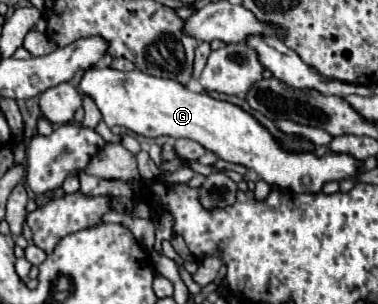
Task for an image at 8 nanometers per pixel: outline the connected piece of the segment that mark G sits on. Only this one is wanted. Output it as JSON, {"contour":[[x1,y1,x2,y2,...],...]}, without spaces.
{"contour":[[90,67,82,75,78,89,98,105,108,127,120,125,144,137,166,135,174,139,194,139,220,159,254,169,266,183,280,189,294,193,318,193,326,181,342,181,358,173,360,161,350,155,326,153,322,159,318,159,312,153,290,155,282,151,274,137,250,113,232,103,212,99,208,93,194,93,172,79,158,79,138,69,118,71,112,67]]}

